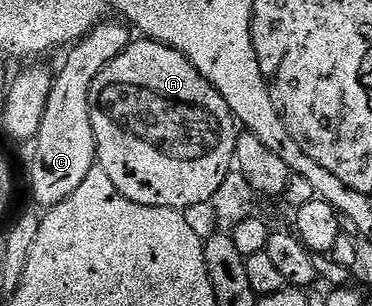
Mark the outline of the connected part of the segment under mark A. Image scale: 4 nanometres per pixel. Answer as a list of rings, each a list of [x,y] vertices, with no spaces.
[[[136,40],[128,44],[126,51],[122,51],[122,55],[118,55],[118,59],[114,59],[105,67],[102,75],[98,75],[98,79],[94,79],[94,87],[90,87],[90,127],[94,127],[98,168],[106,171],[106,175],[110,175],[110,183],[114,183],[114,187],[118,187],[121,195],[139,205],[183,211],[195,204],[211,202],[212,196],[218,191],[218,187],[222,187],[222,179],[226,179],[226,175],[233,172],[236,159],[238,122],[232,116],[226,99],[222,99],[222,95],[218,95],[215,87],[186,60],[182,53],[172,49],[169,45],[163,45],[161,41]]]

